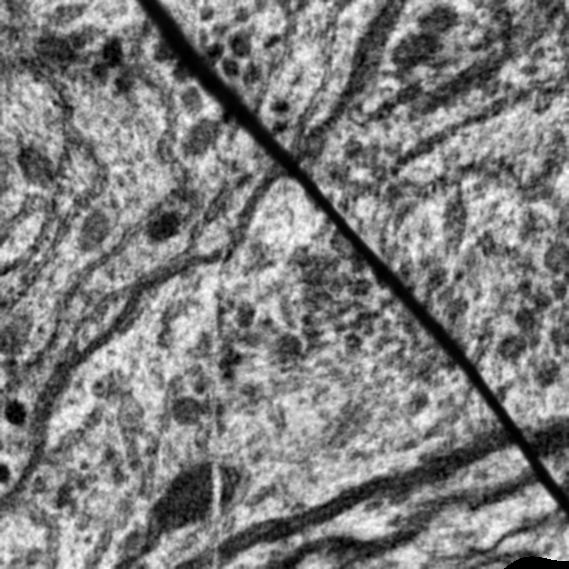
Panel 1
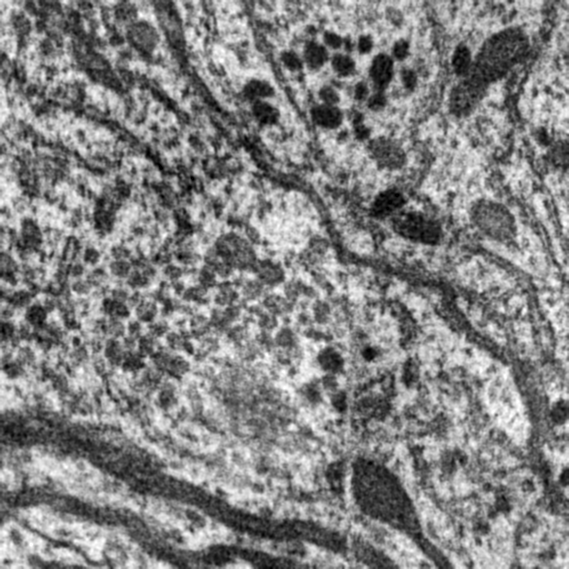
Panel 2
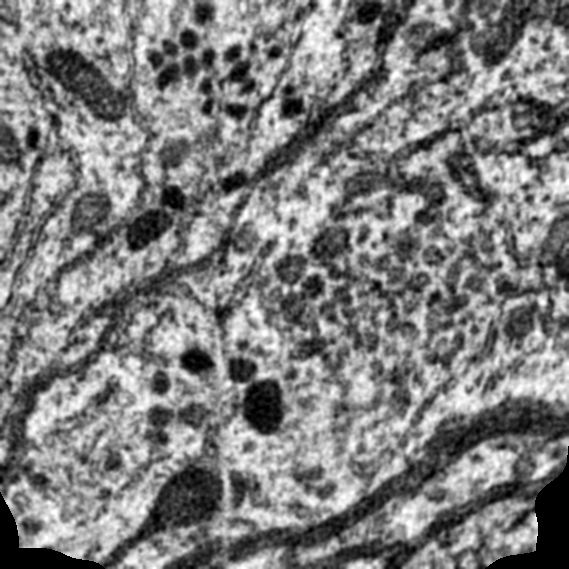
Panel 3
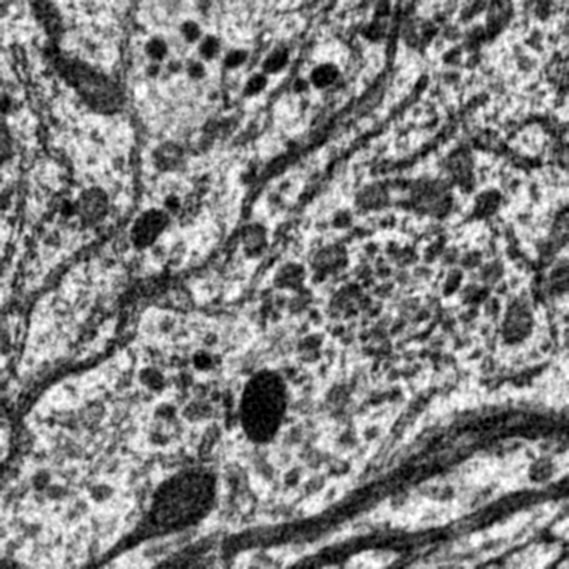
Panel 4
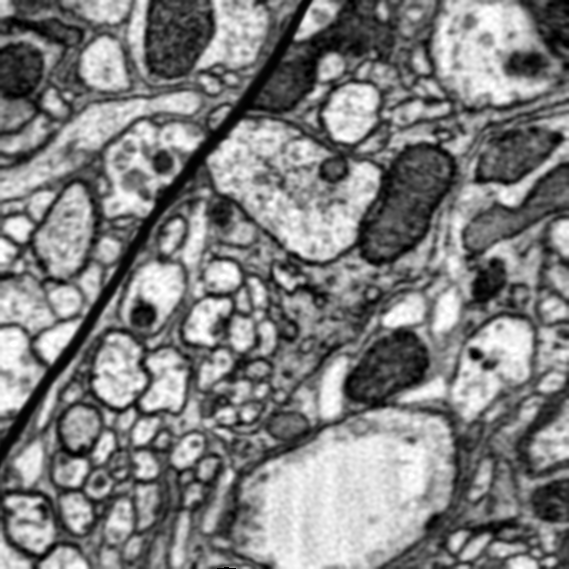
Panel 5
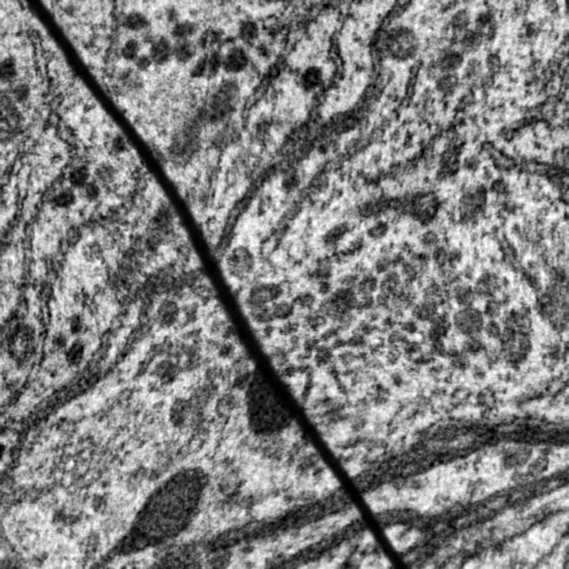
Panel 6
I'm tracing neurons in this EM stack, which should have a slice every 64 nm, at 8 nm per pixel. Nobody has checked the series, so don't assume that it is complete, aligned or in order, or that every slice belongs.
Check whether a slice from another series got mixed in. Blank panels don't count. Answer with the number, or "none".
5

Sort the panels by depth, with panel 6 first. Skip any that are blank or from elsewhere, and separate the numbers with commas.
6, 4, 3, 2, 1

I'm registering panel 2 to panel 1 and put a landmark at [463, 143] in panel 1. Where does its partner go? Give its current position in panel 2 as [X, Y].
[103, 144]

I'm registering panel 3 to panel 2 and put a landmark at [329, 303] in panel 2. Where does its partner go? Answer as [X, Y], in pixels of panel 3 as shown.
[234, 308]

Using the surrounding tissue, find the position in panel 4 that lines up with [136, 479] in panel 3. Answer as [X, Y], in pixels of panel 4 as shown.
[136, 480]

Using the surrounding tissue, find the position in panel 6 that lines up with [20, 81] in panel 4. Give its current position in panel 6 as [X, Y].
[39, 68]

